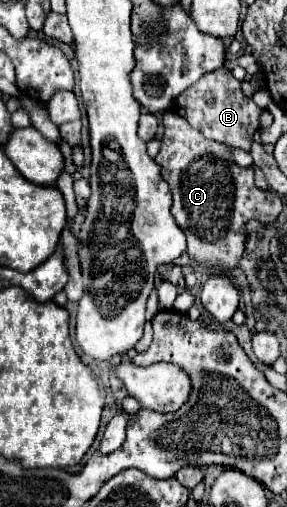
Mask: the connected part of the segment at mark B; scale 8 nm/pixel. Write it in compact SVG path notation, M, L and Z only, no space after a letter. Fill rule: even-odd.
M216 69L208 75L202 75L192 87L188 87L174 105L176 113L182 115L194 129L198 129L206 139L226 143L232 147L240 147L244 151L250 149L252 135L260 129L258 117L262 109L254 101L242 101L240 81L226 69ZM206 95L212 95L212 103L206 101Z

